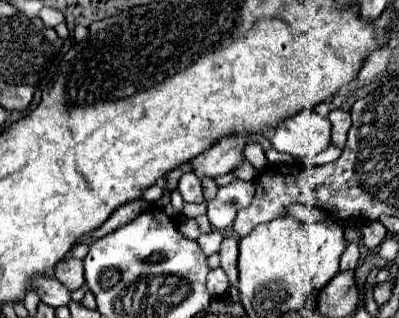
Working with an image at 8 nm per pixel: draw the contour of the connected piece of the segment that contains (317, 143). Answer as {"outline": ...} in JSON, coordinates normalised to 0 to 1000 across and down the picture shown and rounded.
{"outline":[[[767,343],[712,374],[677,443],[692,475],[782,500],[827,456],[827,381],[787,343]]]}

